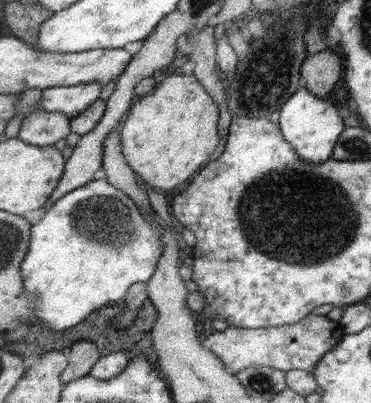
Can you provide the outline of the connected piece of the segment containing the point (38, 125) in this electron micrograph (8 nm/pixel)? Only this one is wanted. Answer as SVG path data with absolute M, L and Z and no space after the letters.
M38 110L22 121L17 138L34 146L55 145L72 132L70 122L68 115Z

